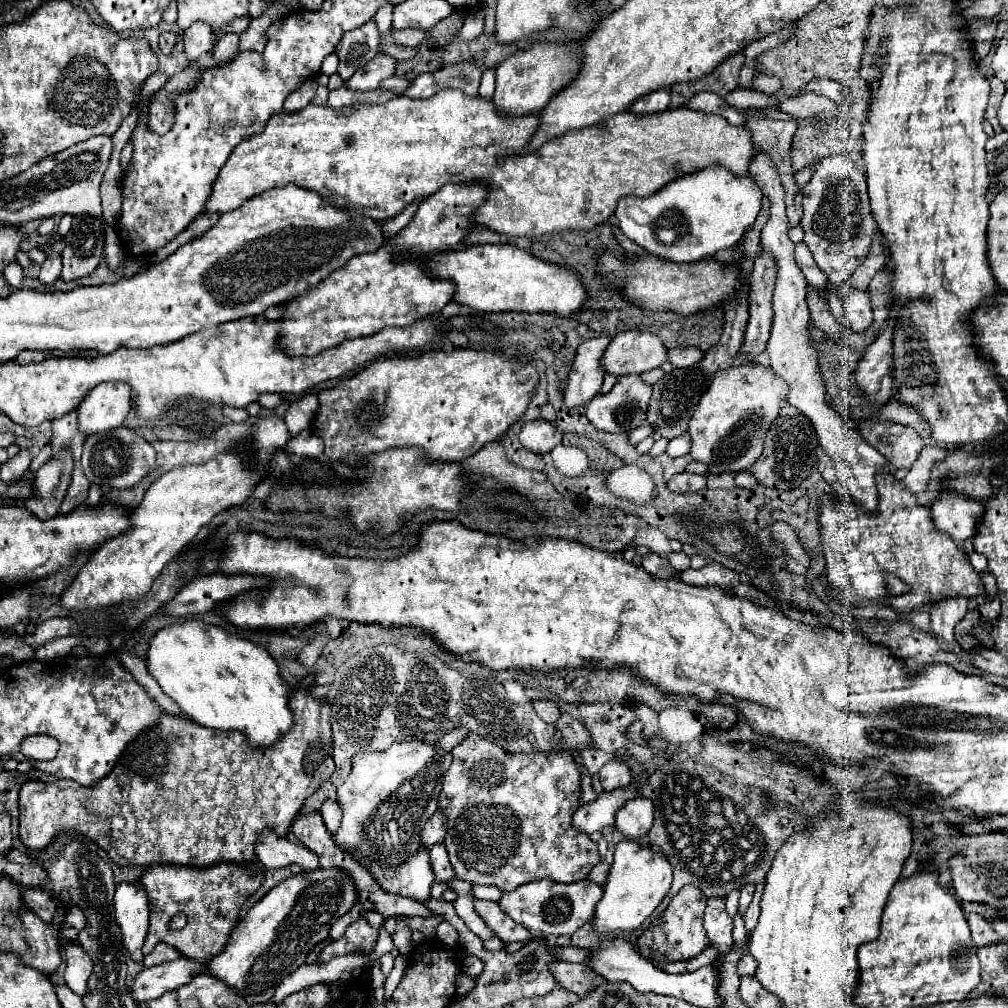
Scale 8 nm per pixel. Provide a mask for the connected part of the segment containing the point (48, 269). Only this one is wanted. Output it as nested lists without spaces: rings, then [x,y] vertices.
[[[52,252],[52,254],[48,254],[48,258],[44,260],[44,264],[40,266],[38,280],[40,280],[42,284],[52,284],[52,282],[56,282],[56,280],[58,280],[60,270],[62,270],[60,254],[58,254],[58,252]]]

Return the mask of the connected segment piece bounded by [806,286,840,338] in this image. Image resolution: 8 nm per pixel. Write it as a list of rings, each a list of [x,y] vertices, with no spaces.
[[[812,286],[806,288],[806,302],[808,302],[808,308],[810,308],[810,316],[814,320],[814,326],[818,326],[820,330],[824,330],[824,334],[828,338],[836,338],[840,336],[840,324],[834,320],[830,308],[828,308],[828,300],[818,294],[818,290],[814,290]]]

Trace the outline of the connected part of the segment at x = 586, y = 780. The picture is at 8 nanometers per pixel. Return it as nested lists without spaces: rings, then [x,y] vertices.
[[[584,770],[584,772],[582,772],[582,800],[580,800],[580,804],[590,802],[590,800],[594,800],[594,798],[596,798],[596,794],[594,794],[594,790],[592,790],[592,778],[590,778],[590,774]]]

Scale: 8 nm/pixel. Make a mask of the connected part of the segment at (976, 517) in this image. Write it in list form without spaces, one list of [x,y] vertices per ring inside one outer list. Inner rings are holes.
[[[942,494],[930,506],[936,532],[948,534],[958,546],[972,540],[978,532],[980,516],[984,516],[984,504],[968,500],[962,494]]]

